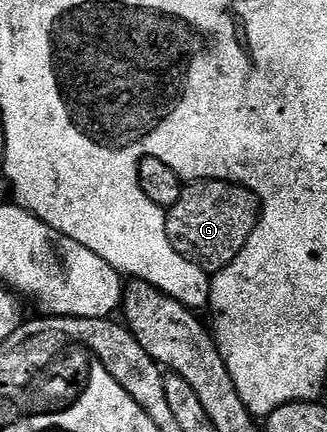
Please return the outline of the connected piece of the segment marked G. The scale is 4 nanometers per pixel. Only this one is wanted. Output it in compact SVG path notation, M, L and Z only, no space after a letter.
M193 181L185 184L182 199L167 210L168 239L178 253L199 263L205 270L224 269L246 247L258 220L255 204L240 205L241 186L230 181Z

